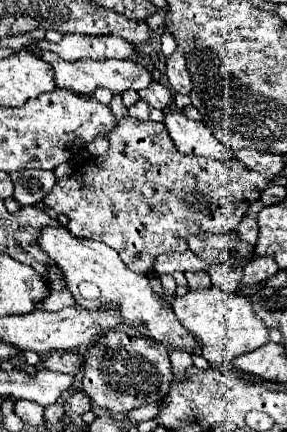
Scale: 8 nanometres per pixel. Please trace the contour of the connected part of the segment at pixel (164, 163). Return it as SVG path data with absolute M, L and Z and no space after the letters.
M126 115L116 125L116 129L110 133L110 149L108 149L108 153L102 155L102 157L94 157L94 159L86 161L84 165L86 165L84 173L78 171L78 173L72 173L70 177L62 177L62 179L56 181L56 185L52 187L50 195L46 195L46 199L44 199L46 207L52 207L56 213L64 213L70 219L66 229L72 231L74 237L78 237L78 239L94 239L94 241L100 241L100 243L116 249L120 259L126 263L126 267L132 269L134 273L140 273L140 275L148 275L150 273L150 267L152 267L152 263L154 263L154 259L158 255L170 253L170 251L184 253L188 249L186 237L192 235L192 233L226 233L226 231L232 231L238 225L238 219L242 219L244 211L248 211L248 205L252 205L260 198L262 189L268 183L268 179L264 175L258 175L256 171L250 171L250 169L242 167L242 163L238 163L238 161L228 161L228 159L226 161L218 161L218 159L182 155L182 153L176 151L174 143L170 143L170 135L166 135L164 123L138 123L136 119L130 119L130 115Z

